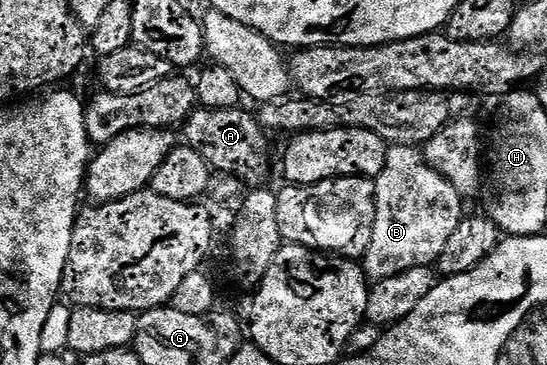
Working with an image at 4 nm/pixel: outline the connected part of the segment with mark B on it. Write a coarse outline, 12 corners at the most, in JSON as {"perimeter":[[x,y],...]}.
{"perimeter":[[410,144],[373,180],[368,281],[434,265],[464,197]]}

